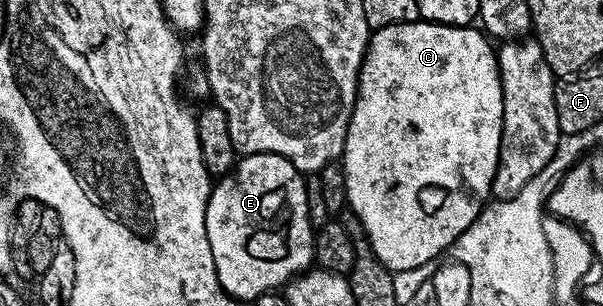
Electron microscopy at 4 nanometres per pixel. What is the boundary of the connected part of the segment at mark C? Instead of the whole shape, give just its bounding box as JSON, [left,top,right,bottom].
[342,21,502,273]

